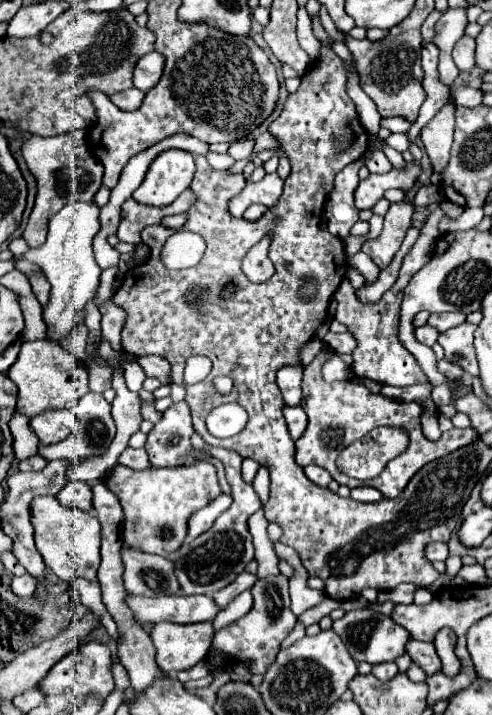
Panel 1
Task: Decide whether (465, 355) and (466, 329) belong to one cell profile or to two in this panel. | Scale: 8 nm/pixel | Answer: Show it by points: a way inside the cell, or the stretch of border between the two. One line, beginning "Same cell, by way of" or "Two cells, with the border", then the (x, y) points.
Same cell, by way of (465, 340)

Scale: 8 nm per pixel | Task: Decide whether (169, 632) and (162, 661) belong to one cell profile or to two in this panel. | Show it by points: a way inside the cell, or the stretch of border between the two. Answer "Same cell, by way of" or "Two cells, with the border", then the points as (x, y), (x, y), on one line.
Same cell, by way of (160, 642)

